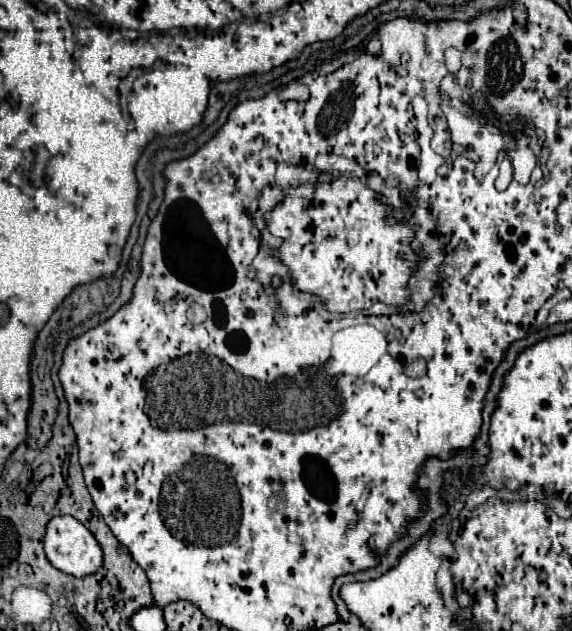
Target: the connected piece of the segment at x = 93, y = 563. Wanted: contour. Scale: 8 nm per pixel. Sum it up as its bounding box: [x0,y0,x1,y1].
[43,516,103,576]

